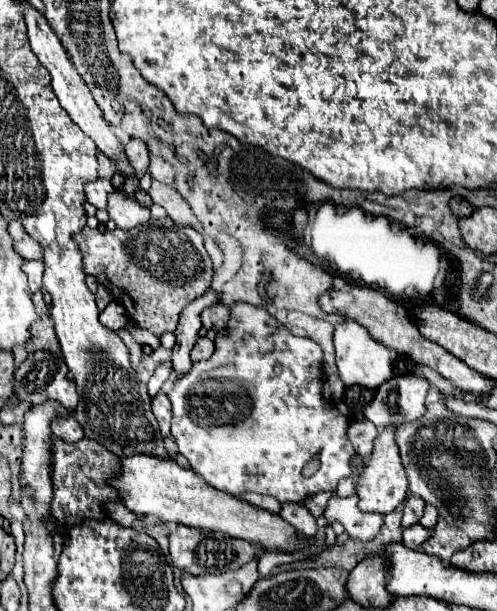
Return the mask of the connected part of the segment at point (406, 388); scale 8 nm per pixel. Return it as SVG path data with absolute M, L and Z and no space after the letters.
M399 375L385 381L373 401L365 407L365 417L379 429L417 421L425 415L425 395L429 381L417 375Z

